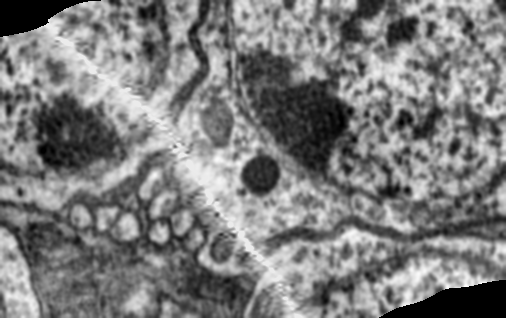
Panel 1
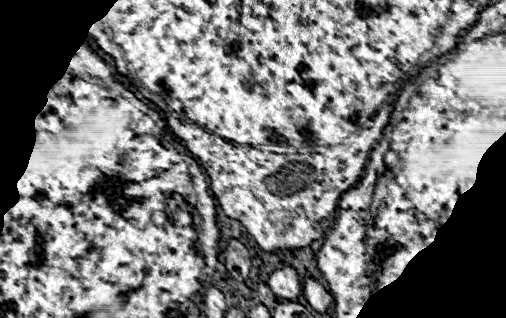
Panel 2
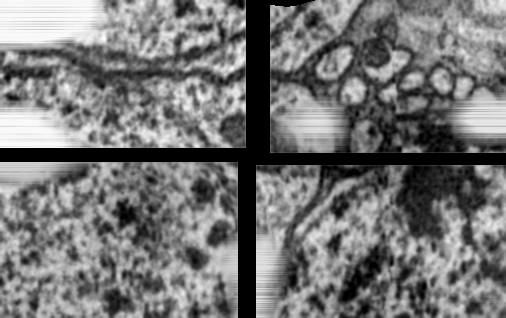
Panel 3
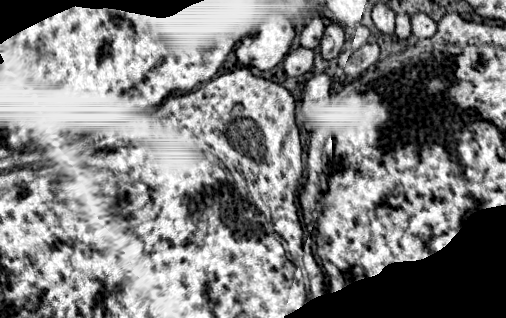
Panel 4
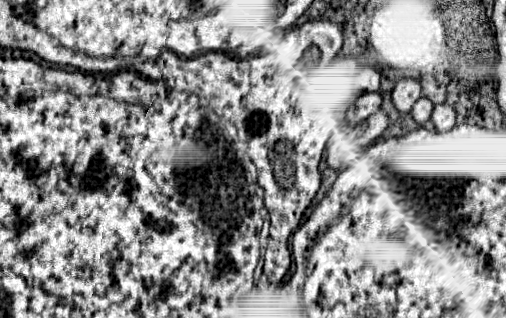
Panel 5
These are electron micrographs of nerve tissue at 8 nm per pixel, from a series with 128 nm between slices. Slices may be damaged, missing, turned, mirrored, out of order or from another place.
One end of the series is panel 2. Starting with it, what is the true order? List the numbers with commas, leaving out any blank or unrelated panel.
2, 3, 4, 5, 1

